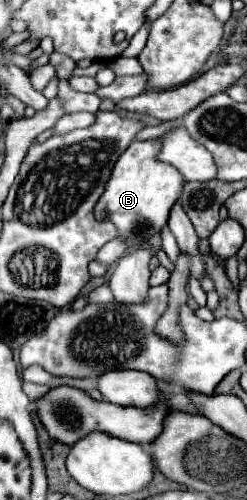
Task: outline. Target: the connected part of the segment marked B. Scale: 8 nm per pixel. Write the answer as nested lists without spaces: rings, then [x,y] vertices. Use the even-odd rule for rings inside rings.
[[[159,139],[133,141],[115,163],[111,181],[95,207],[95,217],[109,219],[117,227],[117,235],[127,243],[129,251],[143,247],[167,225],[169,211],[177,203],[183,189],[181,173],[171,163],[157,159],[161,149],[159,143]]]

